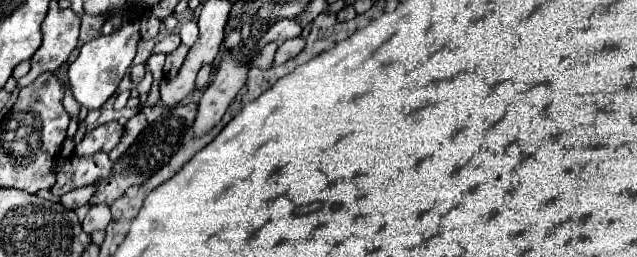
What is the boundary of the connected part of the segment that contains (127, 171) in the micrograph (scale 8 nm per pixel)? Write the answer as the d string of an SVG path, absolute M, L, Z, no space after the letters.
M184 104L184 106L178 106L170 112L166 112L158 122L152 122L148 124L140 136L134 140L134 144L122 154L122 158L118 158L112 166L112 172L106 180L98 180L96 184L96 192L94 196L90 198L90 204L112 204L112 200L118 200L120 196L124 196L126 188L130 186L140 186L144 184L156 170L160 170L174 154L176 150L180 148L182 144L182 138L186 136L188 128L194 124L194 118L196 118L196 104Z

